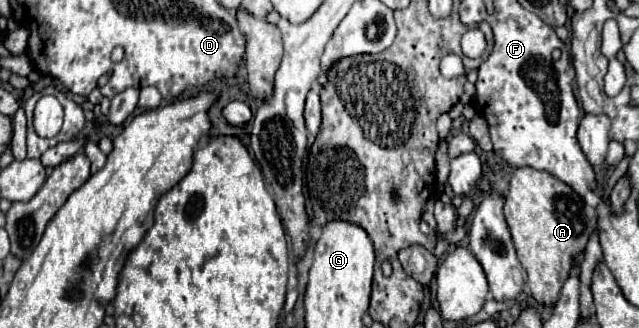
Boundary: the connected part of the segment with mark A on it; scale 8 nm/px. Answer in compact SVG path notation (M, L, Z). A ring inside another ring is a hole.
M523 167L523 169L513 171L513 175L511 175L509 193L505 197L505 219L507 219L509 231L513 235L517 257L519 257L523 269L527 271L527 285L533 293L535 301L541 305L553 307L559 301L559 291L563 289L563 283L569 279L571 267L575 267L575 263L581 265L585 245L595 227L593 219L589 215L585 215L583 199L569 185L555 179L547 171Z

